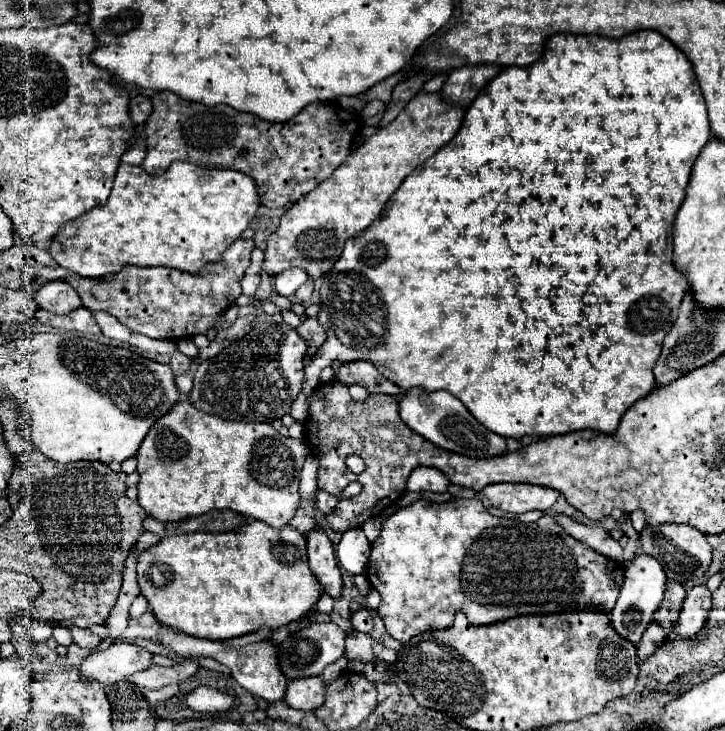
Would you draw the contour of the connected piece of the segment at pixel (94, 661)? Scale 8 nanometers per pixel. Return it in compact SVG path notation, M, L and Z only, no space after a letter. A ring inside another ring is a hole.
M113 642L107 650L95 650L81 664L81 674L87 680L113 684L123 680L127 674L135 674L151 666L153 654L147 648L129 642Z

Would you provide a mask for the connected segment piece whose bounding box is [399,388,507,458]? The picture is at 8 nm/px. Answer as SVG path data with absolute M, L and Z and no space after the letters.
M413 388L403 394L399 402L399 414L401 414L401 420L413 432L421 434L435 446L445 448L449 452L457 452L457 454L471 456L471 458L489 458L489 456L503 454L507 450L505 438L481 426L473 418L473 414L467 410L467 406L449 392L425 392L425 390Z

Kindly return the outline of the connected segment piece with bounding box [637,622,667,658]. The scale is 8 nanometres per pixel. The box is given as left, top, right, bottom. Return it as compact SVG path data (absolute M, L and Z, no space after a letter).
M657 622L649 624L647 630L643 632L641 642L637 644L637 656L639 656L639 658L647 658L649 654L655 652L655 648L657 648L665 638L667 638L667 632L665 632Z

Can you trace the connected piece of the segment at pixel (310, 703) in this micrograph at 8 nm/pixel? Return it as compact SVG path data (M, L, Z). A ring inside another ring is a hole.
M321 676L311 678L295 678L289 682L285 698L291 708L299 710L315 710L325 700L325 684Z

